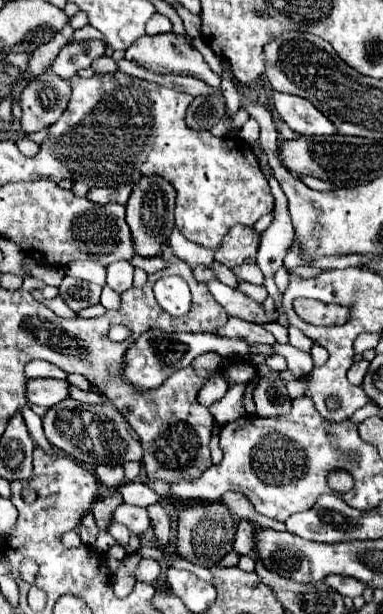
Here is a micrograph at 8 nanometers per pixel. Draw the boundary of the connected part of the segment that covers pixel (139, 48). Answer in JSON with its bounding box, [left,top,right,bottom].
[126,32,220,88]

